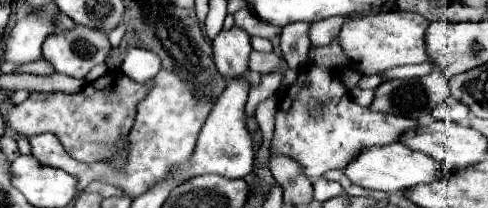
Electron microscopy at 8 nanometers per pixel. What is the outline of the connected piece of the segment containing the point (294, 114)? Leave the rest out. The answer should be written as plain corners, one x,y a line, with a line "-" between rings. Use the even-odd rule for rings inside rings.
304,66
300,68
298,80
286,90
284,98
280,100
270,150
286,154
304,164
306,176
320,178
332,168
346,168
362,150
394,144
418,126
418,120
394,114
380,114
372,112
370,108
358,106
340,82
336,70
-
312,108
320,108
320,114
310,116

